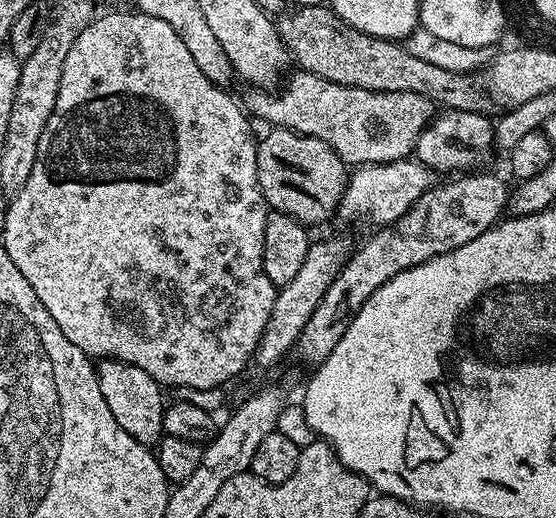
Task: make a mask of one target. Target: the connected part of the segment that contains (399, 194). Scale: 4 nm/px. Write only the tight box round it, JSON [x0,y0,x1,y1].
[337,157,432,225]

